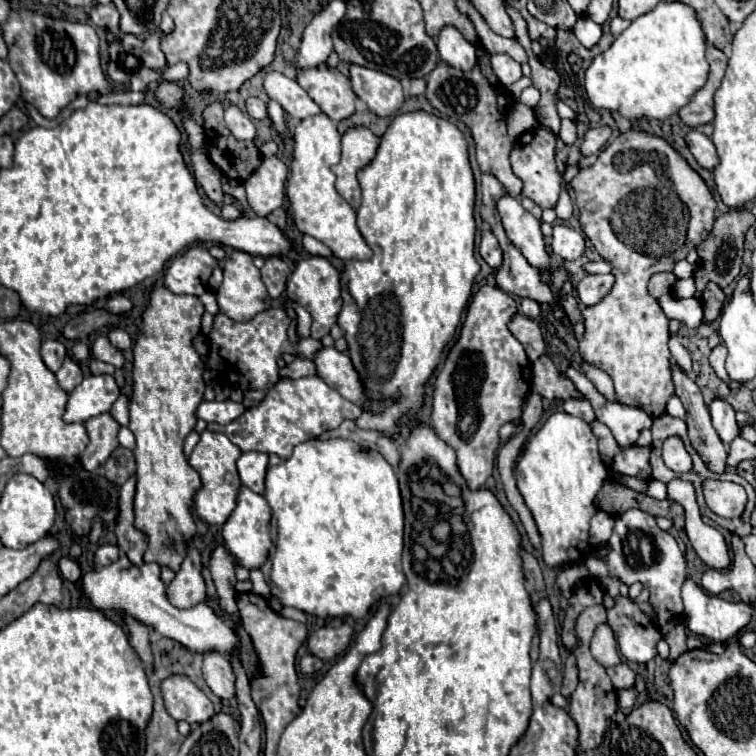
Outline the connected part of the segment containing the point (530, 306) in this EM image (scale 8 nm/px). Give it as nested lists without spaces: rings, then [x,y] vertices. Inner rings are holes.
[[[524,298],[522,300],[522,304],[520,304],[520,308],[522,308],[522,312],[528,316],[528,318],[538,318],[540,316],[540,304],[536,302],[536,300],[530,300],[530,298]]]

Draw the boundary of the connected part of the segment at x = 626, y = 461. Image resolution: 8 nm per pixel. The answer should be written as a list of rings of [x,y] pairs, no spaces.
[[[598,420],[592,422],[592,432],[598,438],[600,458],[608,470],[618,472],[622,476],[636,476],[636,478],[644,478],[644,480],[648,480],[652,476],[652,468],[648,462],[650,448],[644,448],[644,446],[630,446],[626,450],[620,448],[616,444],[612,432],[608,430],[608,426],[604,426]]]

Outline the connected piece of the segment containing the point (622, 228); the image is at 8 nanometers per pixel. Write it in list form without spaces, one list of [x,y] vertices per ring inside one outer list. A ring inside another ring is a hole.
[[[630,130],[620,134],[610,146],[606,146],[598,160],[580,170],[572,180],[576,192],[576,204],[580,208],[580,226],[592,240],[598,254],[610,260],[616,276],[614,288],[596,306],[582,306],[584,338],[580,340],[580,356],[594,368],[604,370],[614,380],[616,400],[626,406],[642,408],[648,416],[658,418],[666,412],[666,402],[674,394],[672,364],[668,350],[668,318],[664,316],[658,300],[654,300],[646,286],[652,274],[670,272],[674,262],[686,258],[690,248],[696,248],[708,238],[714,224],[716,200],[696,170],[664,140],[642,130]],[[632,246],[650,246],[650,256],[636,252]]]

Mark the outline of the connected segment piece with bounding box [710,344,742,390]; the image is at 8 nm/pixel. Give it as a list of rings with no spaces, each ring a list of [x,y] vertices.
[[[718,344],[714,350],[712,350],[712,354],[710,354],[710,366],[716,370],[716,374],[732,388],[732,390],[740,390],[742,386],[740,384],[736,384],[736,382],[732,382],[730,378],[728,378],[728,374],[726,374],[726,368],[724,368],[724,360],[726,360],[726,354],[728,354],[728,350],[726,350],[726,346],[724,344]]]

